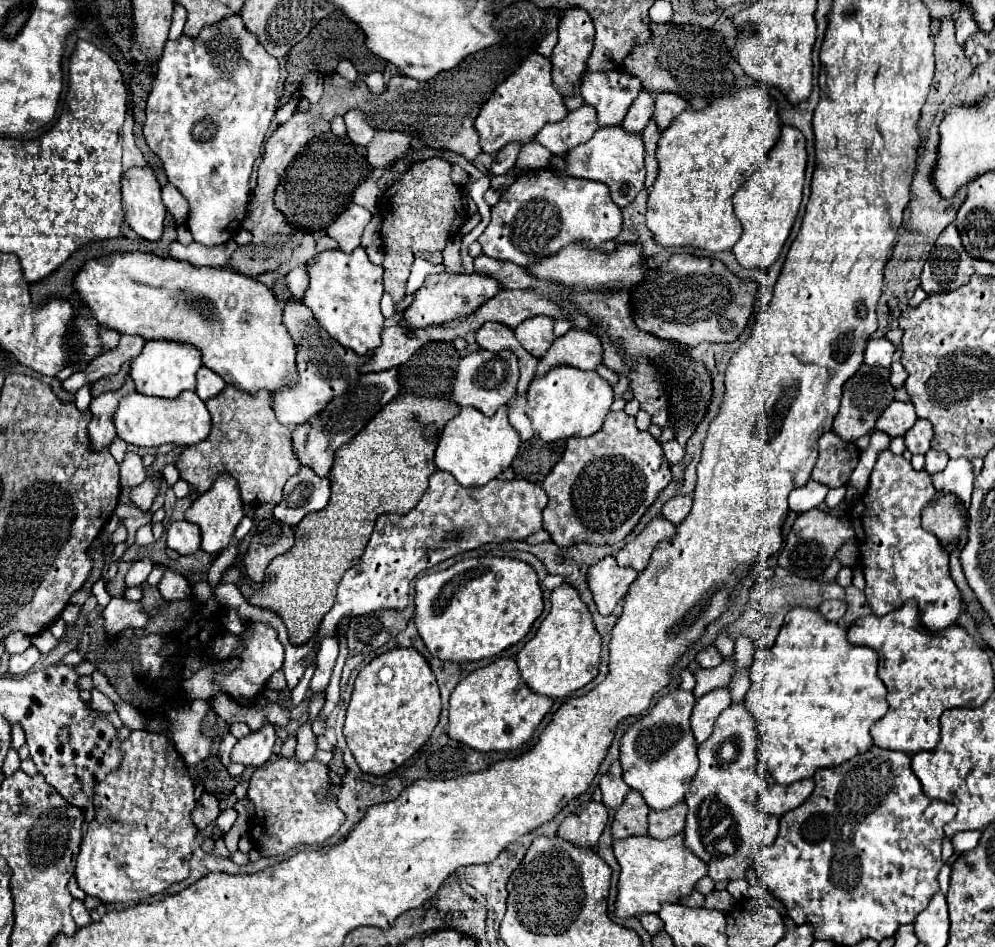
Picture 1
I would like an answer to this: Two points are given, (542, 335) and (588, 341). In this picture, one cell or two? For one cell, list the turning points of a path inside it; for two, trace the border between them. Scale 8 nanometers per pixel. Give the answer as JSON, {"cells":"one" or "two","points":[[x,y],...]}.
{"cells":"two","points":[[539,359],[542,358],[544,354],[546,354],[548,348],[550,348],[550,346],[552,345],[552,342],[554,342],[554,340],[557,338]]}

